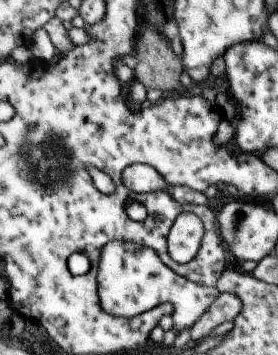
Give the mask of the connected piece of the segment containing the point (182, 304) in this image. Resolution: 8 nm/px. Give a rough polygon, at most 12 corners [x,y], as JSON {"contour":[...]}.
{"contour":[[115,240],[95,281],[101,309],[132,318],[173,306],[191,330],[221,292],[179,275],[156,249]]}

